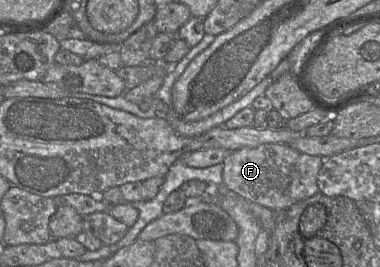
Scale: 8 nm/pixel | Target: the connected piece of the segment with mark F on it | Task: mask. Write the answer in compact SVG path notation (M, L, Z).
M267 143L230 151L223 160L223 185L250 202L282 213L319 192L317 177L324 159L302 153L288 144Z

